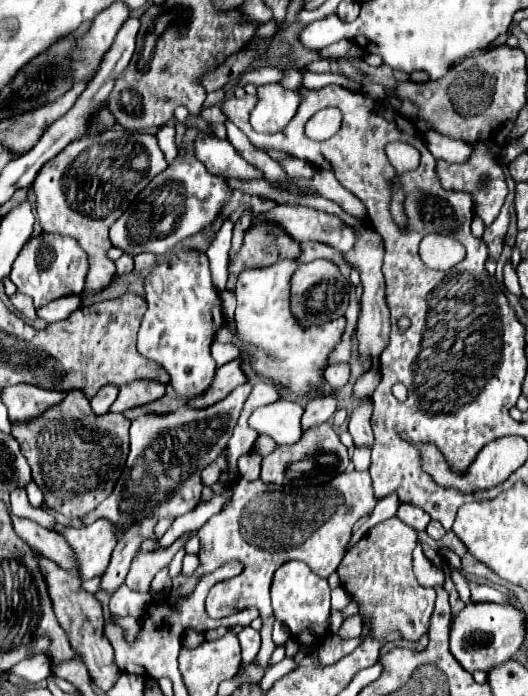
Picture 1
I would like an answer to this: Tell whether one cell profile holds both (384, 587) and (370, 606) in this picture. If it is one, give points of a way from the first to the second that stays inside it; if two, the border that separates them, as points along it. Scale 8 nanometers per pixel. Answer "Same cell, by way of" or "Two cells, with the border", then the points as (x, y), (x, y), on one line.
Same cell, by way of (377, 597)

